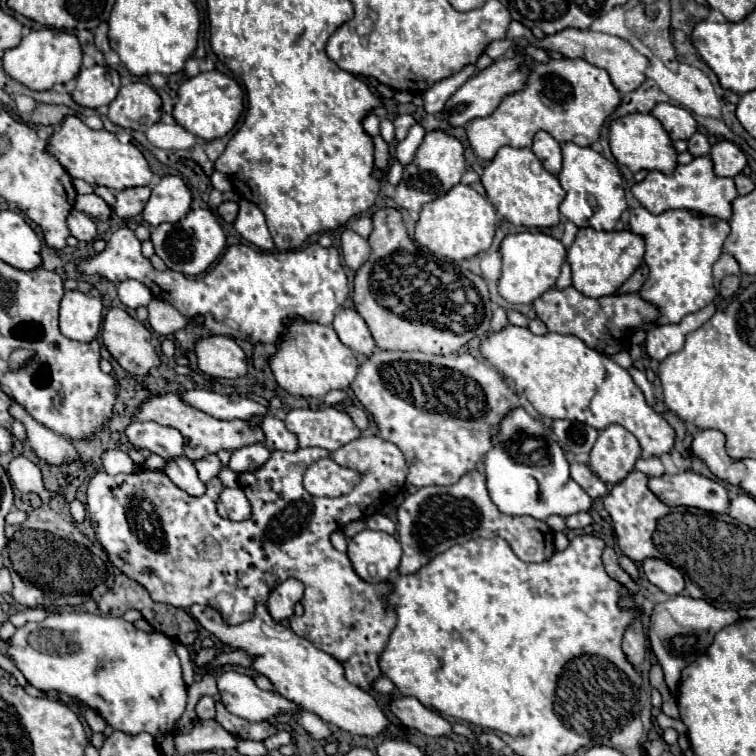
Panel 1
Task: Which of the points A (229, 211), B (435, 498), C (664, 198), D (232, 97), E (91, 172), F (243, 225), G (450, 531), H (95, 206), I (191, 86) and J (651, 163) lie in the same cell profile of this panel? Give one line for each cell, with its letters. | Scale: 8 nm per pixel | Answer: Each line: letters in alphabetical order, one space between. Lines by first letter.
A
B G
C
D I
E
F
H
J

